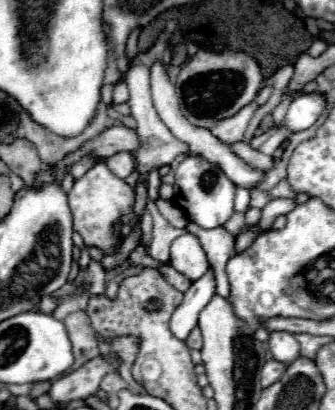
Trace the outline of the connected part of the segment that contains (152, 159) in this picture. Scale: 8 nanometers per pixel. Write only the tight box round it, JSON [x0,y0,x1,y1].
[124,60,190,174]

